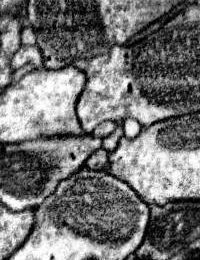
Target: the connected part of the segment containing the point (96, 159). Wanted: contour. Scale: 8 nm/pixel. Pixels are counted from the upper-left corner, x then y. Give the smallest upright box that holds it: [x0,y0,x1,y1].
[86,149,110,171]

